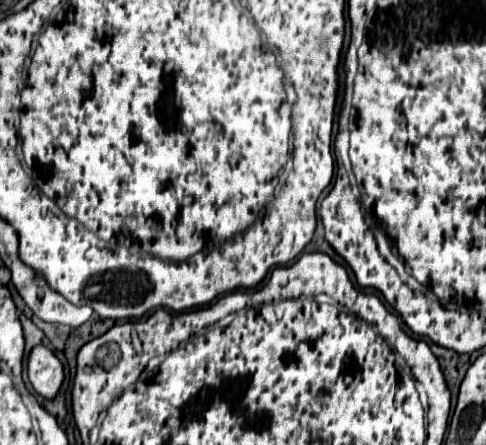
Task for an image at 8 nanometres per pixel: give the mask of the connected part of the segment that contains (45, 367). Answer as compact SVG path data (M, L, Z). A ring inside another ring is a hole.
M35 345L29 353L27 377L39 395L53 399L63 381L61 361L45 345Z

